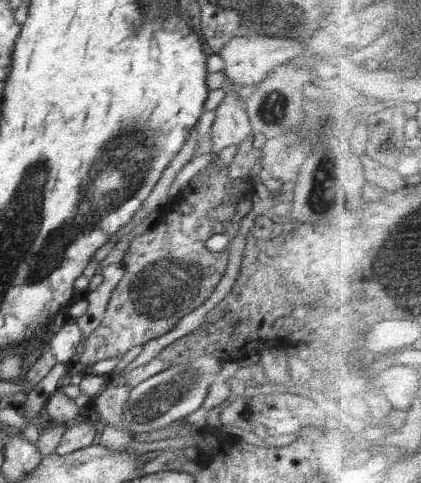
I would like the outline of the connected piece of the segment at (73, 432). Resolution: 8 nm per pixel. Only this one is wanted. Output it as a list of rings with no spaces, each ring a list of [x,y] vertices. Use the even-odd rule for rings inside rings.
[[[84,421],[69,424],[69,428],[65,431],[59,446],[56,448],[56,453],[68,455],[73,451],[94,445],[104,426],[103,423],[92,425]]]

